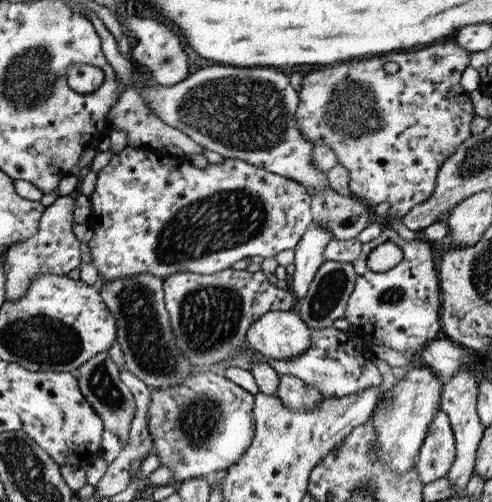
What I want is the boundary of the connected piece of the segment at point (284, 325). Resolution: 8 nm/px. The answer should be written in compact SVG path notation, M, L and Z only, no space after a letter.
M268 311L249 326L246 342L266 357L286 360L309 347L311 330L295 311Z

